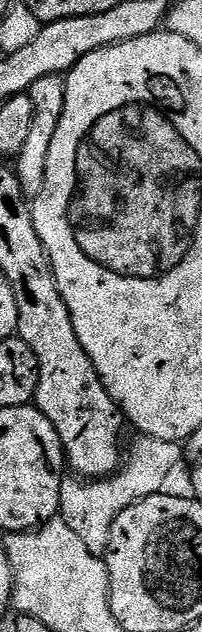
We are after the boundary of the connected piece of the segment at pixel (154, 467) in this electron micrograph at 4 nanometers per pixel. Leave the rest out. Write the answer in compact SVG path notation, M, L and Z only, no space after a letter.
M150 436L137 438L137 441L133 444L133 449L130 452L128 449L127 459L113 475L104 478L65 479L60 490L60 519L79 536L79 540L83 542L83 546L86 546L87 550L91 551L91 554L102 557L105 553L105 547L109 541L111 526L115 522L115 518L119 518L119 514L123 514L123 510L127 510L127 506L138 504L140 500L148 496L158 495L164 489L161 487L168 482L169 475L176 470L177 463L181 460L181 452L183 456L182 445L175 442L167 442Z

